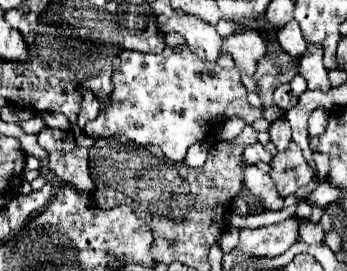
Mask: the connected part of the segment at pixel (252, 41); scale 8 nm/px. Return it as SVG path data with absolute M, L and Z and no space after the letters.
M244 27L238 33L224 39L222 51L234 59L236 67L242 73L242 79L244 79L244 85L248 87L248 91L258 93L256 65L266 55L266 43L264 43L262 35L254 29Z

